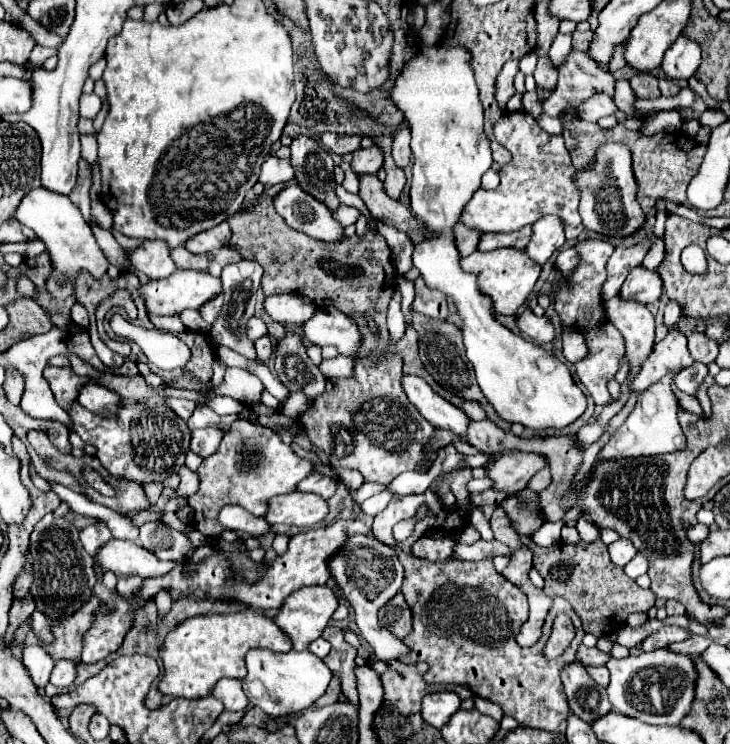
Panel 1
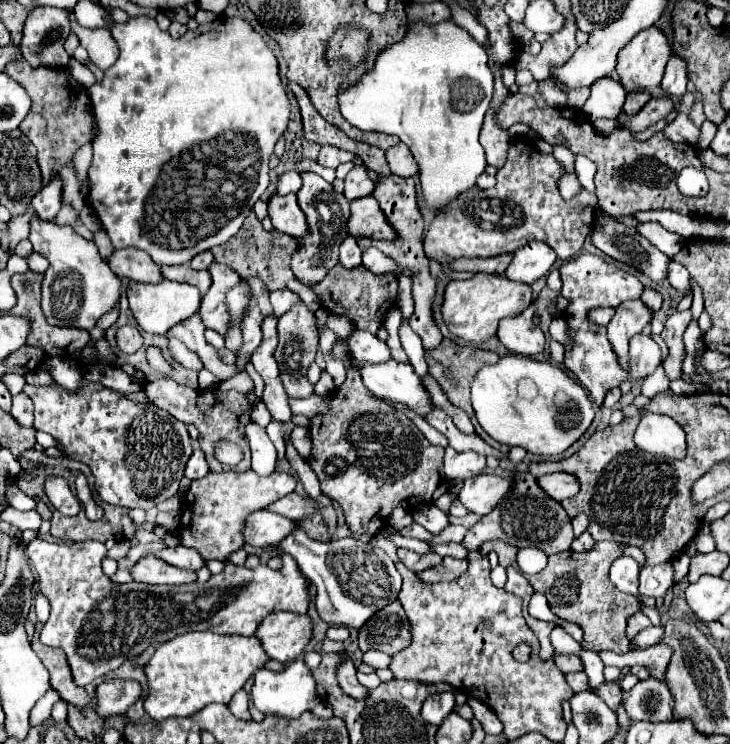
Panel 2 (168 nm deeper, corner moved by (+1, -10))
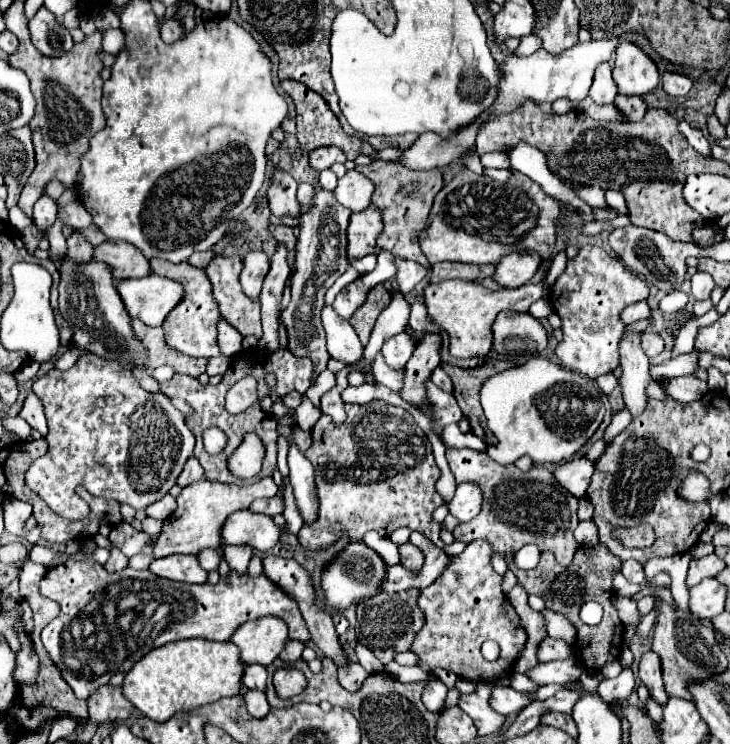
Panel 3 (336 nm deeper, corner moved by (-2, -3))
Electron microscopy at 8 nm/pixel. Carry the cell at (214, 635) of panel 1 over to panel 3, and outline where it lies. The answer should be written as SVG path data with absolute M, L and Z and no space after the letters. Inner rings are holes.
M185 639L167 643L149 651L123 679L123 697L153 721L167 721L179 711L193 711L241 691L245 665L233 643L215 643L205 639Z

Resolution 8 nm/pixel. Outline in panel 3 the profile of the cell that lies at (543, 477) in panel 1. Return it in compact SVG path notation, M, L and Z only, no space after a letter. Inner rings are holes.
M581 457L581 459L573 459L569 463L559 465L553 475L569 493L573 493L575 497L585 497L593 471L595 471L593 463Z

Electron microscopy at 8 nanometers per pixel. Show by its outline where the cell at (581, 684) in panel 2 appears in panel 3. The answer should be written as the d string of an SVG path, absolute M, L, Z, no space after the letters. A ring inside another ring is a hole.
M563 659L563 661L551 661L551 663L539 663L539 667L533 667L531 671L527 671L525 675L537 683L539 687L549 685L549 683L557 683L563 685L567 681L579 679L583 673L583 669L579 667L579 663L575 659Z

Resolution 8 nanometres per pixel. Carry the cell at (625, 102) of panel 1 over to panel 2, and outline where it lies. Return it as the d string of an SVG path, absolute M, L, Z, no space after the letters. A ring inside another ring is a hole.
M600 78L592 84L592 94L582 106L582 112L588 116L588 120L596 118L616 118L616 114L622 114L626 90L620 86L620 82L612 78Z

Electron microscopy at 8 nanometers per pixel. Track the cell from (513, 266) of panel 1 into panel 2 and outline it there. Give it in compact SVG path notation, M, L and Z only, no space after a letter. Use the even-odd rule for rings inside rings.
M474 274L470 280L452 280L446 286L442 314L452 334L466 344L478 344L496 334L498 322L506 316L524 312L532 302L532 288L524 282L512 282L504 274Z

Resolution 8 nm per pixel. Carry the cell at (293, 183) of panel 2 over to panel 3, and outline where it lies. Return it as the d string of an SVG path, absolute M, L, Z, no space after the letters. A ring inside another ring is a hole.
M301 183L301 185L299 185L299 189L297 189L297 199L299 199L299 203L301 203L301 213L305 213L305 211L309 211L309 209L313 207L313 195L315 195L313 185L309 185L309 183Z

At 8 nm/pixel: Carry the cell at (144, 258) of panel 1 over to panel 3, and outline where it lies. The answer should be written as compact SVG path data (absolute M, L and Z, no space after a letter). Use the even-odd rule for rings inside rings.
M103 241L95 247L93 261L101 261L111 267L113 279L129 279L129 277L145 277L151 273L149 261L143 259L143 253L127 243L127 241Z

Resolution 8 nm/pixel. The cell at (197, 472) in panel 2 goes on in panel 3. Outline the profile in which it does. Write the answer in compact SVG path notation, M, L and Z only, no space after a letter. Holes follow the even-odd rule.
M191 457L191 459L187 459L187 463L185 463L185 467L183 467L183 471L181 471L179 479L177 479L177 485L179 485L179 487L187 487L187 485L191 485L191 483L195 483L195 481L201 481L203 477L205 477L203 467L199 465L199 461L197 461L195 457Z

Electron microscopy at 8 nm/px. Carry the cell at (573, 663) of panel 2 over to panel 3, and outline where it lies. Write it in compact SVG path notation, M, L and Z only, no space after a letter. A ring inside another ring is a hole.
M543 639L539 643L539 661L557 661L557 659L569 659L573 655L571 647L561 639Z

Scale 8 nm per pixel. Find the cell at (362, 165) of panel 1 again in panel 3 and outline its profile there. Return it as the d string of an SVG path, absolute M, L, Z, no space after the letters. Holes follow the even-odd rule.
M351 169L337 181L337 187L333 191L337 203L343 207L351 209L353 213L359 213L371 205L371 195L373 195L373 183L359 175L359 171Z

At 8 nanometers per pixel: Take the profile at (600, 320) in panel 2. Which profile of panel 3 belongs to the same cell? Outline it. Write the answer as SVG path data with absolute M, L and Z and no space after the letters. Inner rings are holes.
M646 300L629 305L621 312L621 320L625 325L650 317L651 309L649 308Z

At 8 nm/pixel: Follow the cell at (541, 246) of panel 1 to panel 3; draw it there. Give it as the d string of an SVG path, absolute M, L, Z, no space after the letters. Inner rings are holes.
M511 253L503 257L493 273L493 281L499 287L521 287L525 285L539 269L537 253Z

